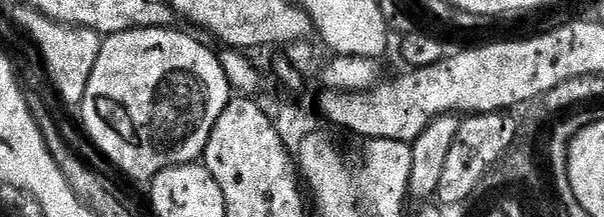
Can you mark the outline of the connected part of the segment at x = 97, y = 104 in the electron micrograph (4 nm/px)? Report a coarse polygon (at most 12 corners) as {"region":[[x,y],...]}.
{"region":[[175,27],[103,37],[78,112],[132,180],[195,164],[233,99]]}

